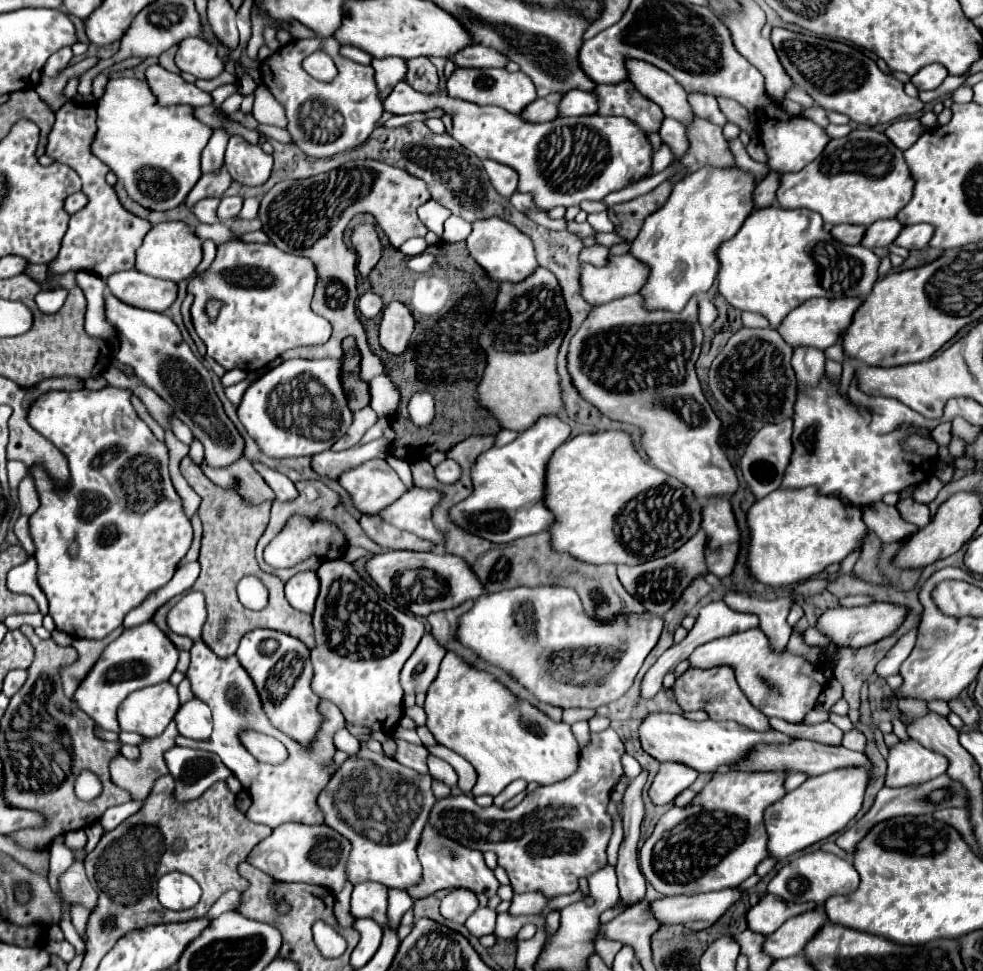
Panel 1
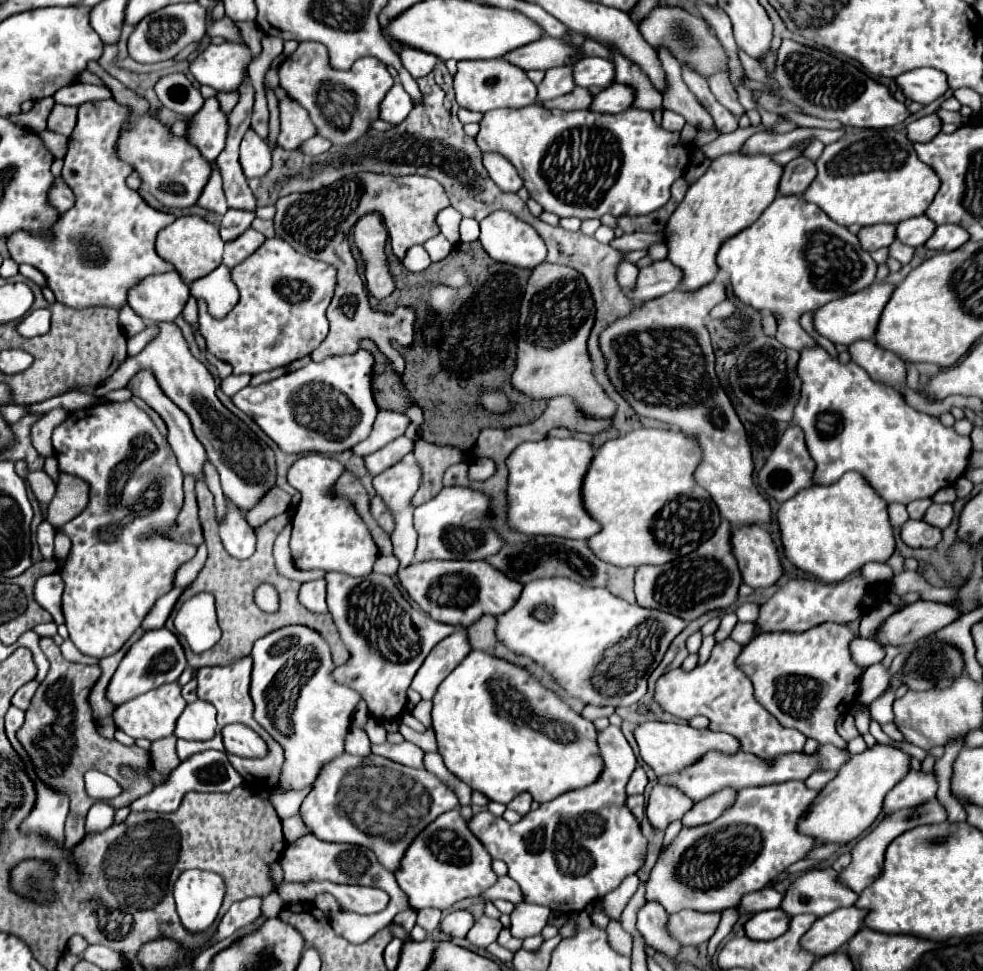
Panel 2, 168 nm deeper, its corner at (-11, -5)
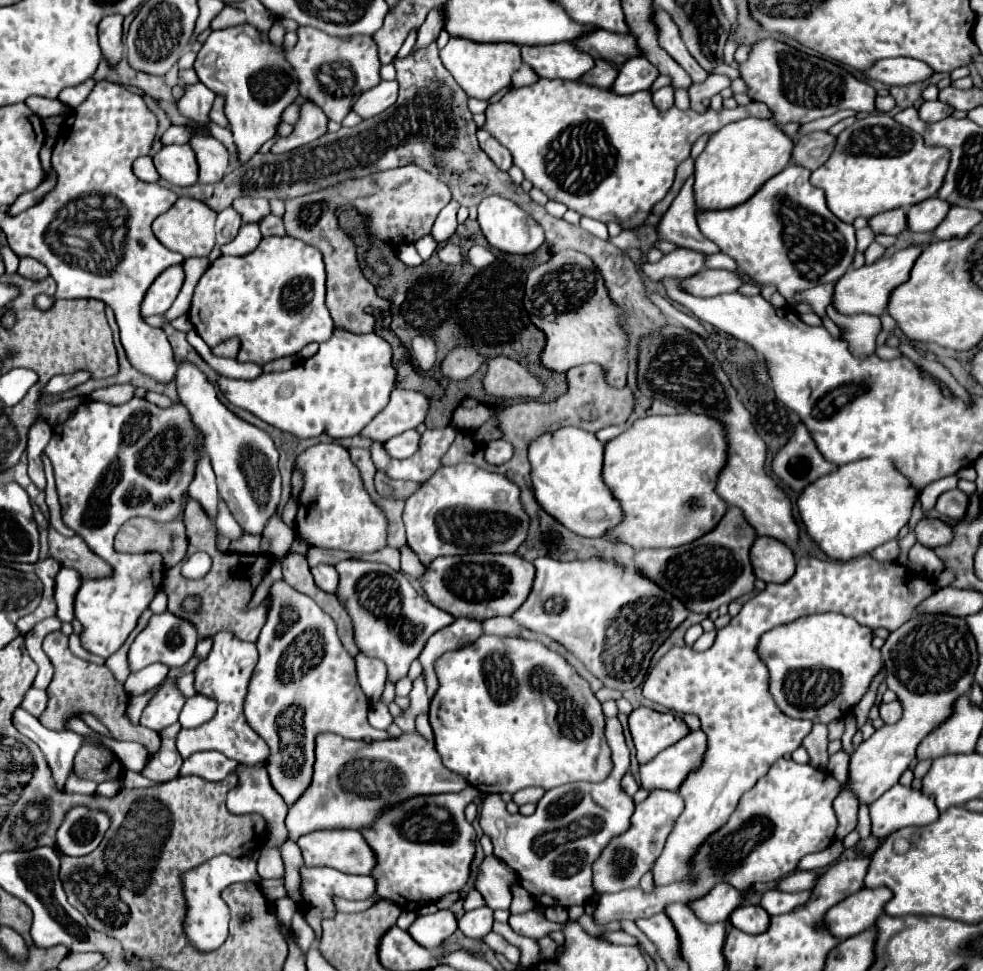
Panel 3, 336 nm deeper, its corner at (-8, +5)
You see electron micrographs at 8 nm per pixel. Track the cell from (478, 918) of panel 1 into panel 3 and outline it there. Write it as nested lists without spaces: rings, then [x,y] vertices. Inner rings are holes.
[[[487,907],[467,911],[459,919],[459,929],[471,939],[483,939],[491,931],[491,925],[493,925],[493,911]]]

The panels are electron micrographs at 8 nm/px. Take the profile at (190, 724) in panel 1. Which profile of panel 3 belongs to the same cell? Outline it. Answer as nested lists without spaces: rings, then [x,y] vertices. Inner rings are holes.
[[[195,695],[195,697],[189,697],[185,701],[185,707],[181,709],[181,715],[179,715],[179,723],[181,727],[189,729],[189,727],[199,727],[201,723],[209,721],[213,715],[215,715],[215,709],[217,709],[217,703],[209,697],[203,697],[203,695]]]

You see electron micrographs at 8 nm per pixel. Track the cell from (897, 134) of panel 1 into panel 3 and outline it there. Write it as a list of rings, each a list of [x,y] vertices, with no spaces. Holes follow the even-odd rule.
[[[925,101],[919,109],[919,117],[927,123],[933,123],[933,121],[941,121],[945,117],[949,117],[955,109],[951,105],[945,105],[941,101]]]

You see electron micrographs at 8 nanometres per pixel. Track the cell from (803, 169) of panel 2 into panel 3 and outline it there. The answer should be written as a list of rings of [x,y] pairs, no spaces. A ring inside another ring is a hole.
[[[807,133],[797,141],[793,149],[793,163],[815,171],[829,159],[835,143],[837,137],[831,133]]]

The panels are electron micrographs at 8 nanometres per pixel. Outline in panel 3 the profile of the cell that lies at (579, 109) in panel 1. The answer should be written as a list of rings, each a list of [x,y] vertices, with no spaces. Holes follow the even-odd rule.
[[[633,57],[625,65],[621,65],[621,73],[613,85],[613,91],[619,95],[645,91],[651,89],[657,77],[657,67],[651,65],[651,61],[645,61],[645,57]]]

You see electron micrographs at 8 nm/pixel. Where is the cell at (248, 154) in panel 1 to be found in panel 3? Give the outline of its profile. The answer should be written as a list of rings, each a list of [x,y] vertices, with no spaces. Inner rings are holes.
[[[249,23],[211,31],[197,53],[195,71],[199,81],[215,95],[225,97],[225,117],[239,149],[239,159],[231,161],[231,169],[249,161],[265,141],[277,135],[281,113],[299,97],[297,79],[291,75],[293,67],[285,53],[283,45],[273,45],[265,33]]]

